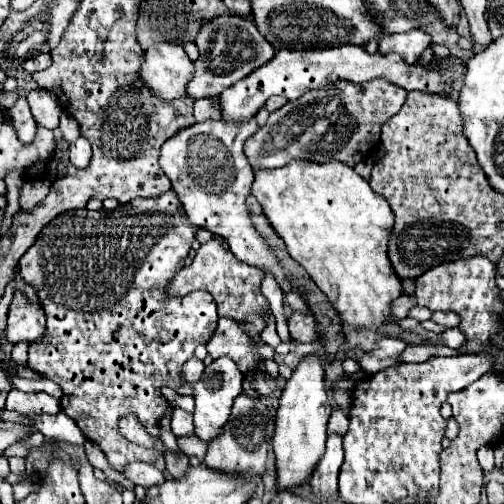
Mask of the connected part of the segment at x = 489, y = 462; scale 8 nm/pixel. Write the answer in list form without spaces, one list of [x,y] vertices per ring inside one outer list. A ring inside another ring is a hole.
[[[482,446],[478,450],[478,462],[482,466],[482,470],[494,470],[494,454],[492,454],[492,446]]]

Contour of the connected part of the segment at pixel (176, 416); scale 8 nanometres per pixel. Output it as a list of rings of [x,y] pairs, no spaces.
[[[174,408],[174,410],[172,410],[172,432],[174,432],[178,438],[194,434],[192,414],[186,412],[186,410],[182,410],[182,408]]]

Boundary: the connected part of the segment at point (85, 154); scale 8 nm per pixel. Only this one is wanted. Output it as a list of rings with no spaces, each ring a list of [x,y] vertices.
[[[82,136],[70,146],[70,162],[72,162],[72,166],[76,166],[76,168],[86,168],[88,164],[90,164],[90,160],[92,160],[92,150],[90,150],[90,144],[88,144],[88,140],[84,140]]]

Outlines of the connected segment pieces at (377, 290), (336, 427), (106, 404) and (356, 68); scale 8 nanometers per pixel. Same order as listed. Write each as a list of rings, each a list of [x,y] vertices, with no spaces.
[[[290,160],[282,168],[254,170],[254,182],[250,194],[256,196],[256,200],[264,208],[264,216],[270,220],[276,234],[284,240],[288,254],[310,274],[316,286],[328,296],[330,304],[342,316],[350,348],[358,346],[368,352],[370,348],[374,348],[374,342],[380,338],[380,334],[392,334],[408,344],[422,344],[418,336],[404,332],[400,326],[384,324],[384,318],[392,316],[390,314],[392,300],[402,294],[400,280],[394,274],[388,260],[388,236],[394,224],[394,214],[388,202],[380,194],[372,192],[370,184],[362,176],[358,176],[350,166],[334,160],[332,164]]]
[[[334,410],[332,416],[330,416],[330,422],[328,422],[328,434],[332,432],[338,432],[338,434],[346,434],[348,432],[348,416],[342,412],[342,410]]]
[[[164,192],[152,200],[130,200],[128,204],[122,204],[118,206],[116,210],[98,210],[98,212],[92,212],[88,208],[82,208],[82,210],[72,210],[72,212],[64,212],[60,216],[56,216],[42,232],[40,236],[36,238],[34,242],[34,248],[28,248],[28,252],[20,258],[20,274],[22,278],[32,284],[36,290],[38,290],[38,298],[40,298],[40,304],[46,312],[46,334],[42,340],[38,342],[32,342],[30,344],[30,350],[28,350],[28,366],[36,372],[40,372],[42,376],[58,382],[62,386],[62,398],[60,398],[60,404],[62,404],[62,410],[78,424],[78,428],[84,432],[84,436],[98,444],[100,450],[106,454],[108,458],[108,464],[122,472],[130,462],[146,462],[146,464],[152,464],[157,467],[161,472],[165,472],[166,464],[164,456],[162,456],[162,448],[156,446],[156,448],[144,448],[144,446],[138,446],[138,444],[132,444],[130,440],[126,440],[120,430],[118,430],[118,420],[122,416],[128,416],[128,414],[134,414],[142,426],[152,434],[152,436],[160,436],[160,418],[164,416],[166,410],[170,410],[170,404],[168,400],[160,394],[160,386],[170,386],[170,388],[176,388],[180,394],[190,394],[192,392],[192,386],[190,384],[182,384],[180,382],[180,368],[186,360],[190,360],[194,356],[194,348],[198,344],[206,344],[210,338],[212,338],[212,332],[216,330],[216,322],[218,322],[218,314],[216,314],[216,304],[214,304],[214,298],[210,296],[206,291],[194,291],[182,298],[174,298],[174,300],[168,300],[168,308],[160,308],[160,298],[164,296],[164,286],[172,280],[172,276],[184,266],[184,260],[192,248],[192,242],[196,240],[196,232],[198,228],[194,224],[188,224],[188,216],[180,216],[180,200],[174,192]]]
[[[352,44],[346,46],[338,46],[338,48],[324,48],[324,50],[278,50],[276,56],[256,68],[256,72],[250,72],[244,80],[228,86],[222,94],[220,94],[220,108],[222,108],[222,120],[224,122],[246,122],[250,118],[256,116],[256,112],[260,108],[264,108],[266,100],[270,96],[286,96],[288,100],[296,100],[300,98],[304,92],[316,90],[316,88],[324,88],[330,82],[336,80],[348,80],[348,82],[368,82],[374,78],[382,78],[388,80],[404,90],[422,90],[422,92],[432,92],[432,94],[452,94],[452,92],[460,92],[462,84],[464,84],[464,72],[466,66],[458,60],[458,58],[444,58],[438,68],[430,70],[428,66],[410,66],[404,60],[400,60],[400,56],[390,54],[390,56],[382,56],[382,54],[368,54],[364,48],[356,48]]]

